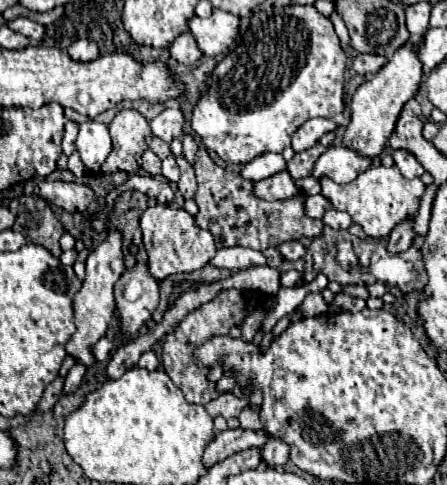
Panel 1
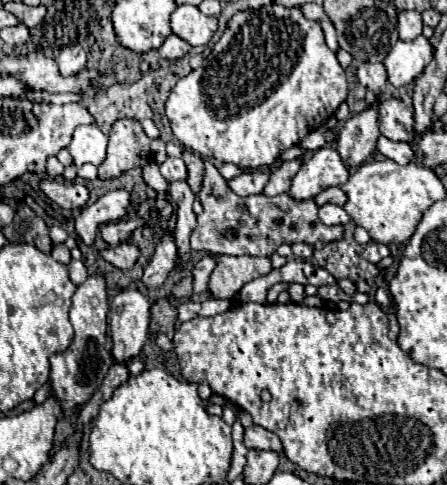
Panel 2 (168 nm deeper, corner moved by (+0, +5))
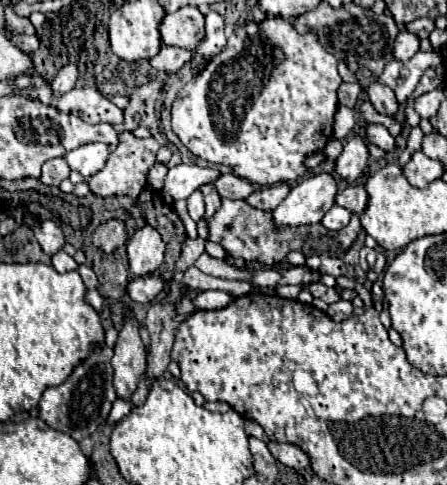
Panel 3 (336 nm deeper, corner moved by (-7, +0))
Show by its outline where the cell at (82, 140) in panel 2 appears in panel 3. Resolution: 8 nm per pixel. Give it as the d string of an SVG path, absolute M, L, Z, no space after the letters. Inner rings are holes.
M87 143L77 147L75 151L69 151L65 155L65 161L73 171L79 171L85 179L95 175L99 169L103 169L105 161L109 157L109 147L103 143Z

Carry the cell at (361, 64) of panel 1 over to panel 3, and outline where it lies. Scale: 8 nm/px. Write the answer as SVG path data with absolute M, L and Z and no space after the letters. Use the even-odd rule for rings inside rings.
M375 79L373 83L369 83L367 95L369 95L369 101L373 103L373 107L379 113L385 113L385 115L395 115L397 113L399 103L395 101L395 93L391 93L391 89L387 89L387 85L383 85L381 81Z

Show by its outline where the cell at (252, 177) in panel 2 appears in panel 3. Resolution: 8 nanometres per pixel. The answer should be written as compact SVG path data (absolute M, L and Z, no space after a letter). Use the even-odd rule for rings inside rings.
M231 173L221 175L213 185L217 187L217 193L227 199L247 199L251 193L255 193L255 187L247 179L241 179Z

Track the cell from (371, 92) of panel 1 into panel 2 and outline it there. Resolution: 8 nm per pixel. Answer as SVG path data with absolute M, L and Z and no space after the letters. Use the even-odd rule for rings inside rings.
M372 106L348 118L338 134L338 148L336 148L342 162L350 170L364 164L376 150L378 136L380 130L376 124L376 110Z

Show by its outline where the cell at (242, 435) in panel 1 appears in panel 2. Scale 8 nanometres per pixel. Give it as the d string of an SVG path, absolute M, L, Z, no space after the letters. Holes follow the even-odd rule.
M250 426L244 430L244 444L246 448L256 448L256 450L272 450L276 454L282 454L282 442L280 438L260 426Z

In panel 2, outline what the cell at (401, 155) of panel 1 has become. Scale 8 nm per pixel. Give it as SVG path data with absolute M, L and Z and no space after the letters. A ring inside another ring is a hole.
M380 136L380 138L378 138L378 150L380 150L386 158L396 160L398 164L408 164L408 162L412 162L412 158L414 158L414 152L412 152L410 144L406 144L406 142L392 142L392 140L388 140L386 136Z

